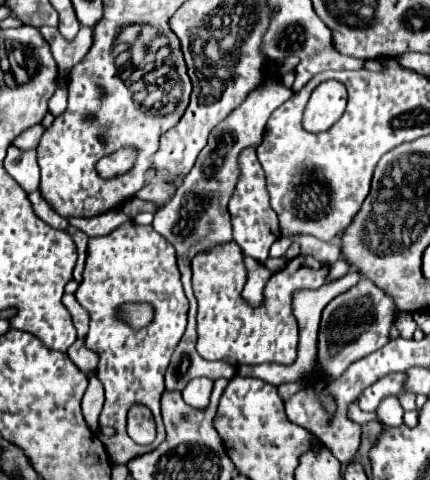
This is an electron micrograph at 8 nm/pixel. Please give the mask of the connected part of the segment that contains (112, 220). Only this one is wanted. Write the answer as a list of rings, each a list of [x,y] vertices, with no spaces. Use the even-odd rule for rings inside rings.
[[[118,209],[118,211],[108,211],[106,215],[100,215],[94,219],[68,219],[68,221],[70,221],[70,225],[84,231],[88,237],[98,237],[98,235],[106,235],[106,233],[114,231],[122,223],[130,221],[130,217],[126,213],[122,213],[122,209]]]

